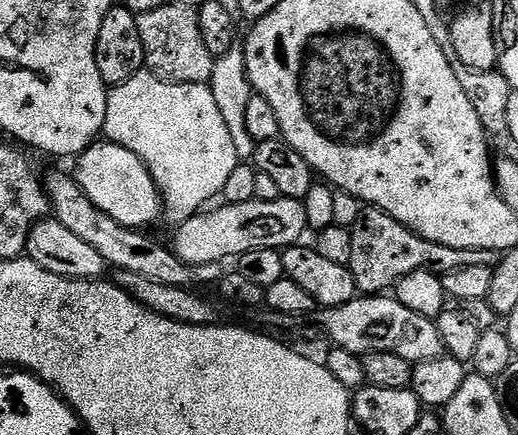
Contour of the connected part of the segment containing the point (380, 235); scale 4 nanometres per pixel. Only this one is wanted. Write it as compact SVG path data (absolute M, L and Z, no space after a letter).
M367 207L360 210L357 221L351 227L353 237L353 261L351 272L355 278L355 290L364 296L382 296L390 292L401 277L405 277L414 271L443 272L454 271L457 267L468 267L469 265L485 265L490 267L499 262L501 255L498 251L474 251L473 249L453 249L445 245L437 245L417 233L413 233L405 225L401 225L389 213L385 213L376 207Z

